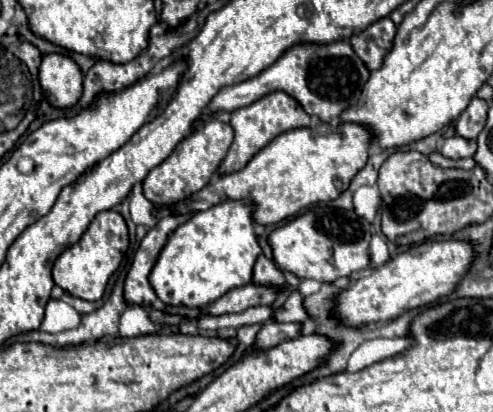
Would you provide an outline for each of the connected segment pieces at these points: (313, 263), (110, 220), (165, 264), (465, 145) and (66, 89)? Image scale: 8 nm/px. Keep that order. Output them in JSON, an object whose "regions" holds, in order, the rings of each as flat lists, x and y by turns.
{"regions":[[[328,206,308,210,270,232,268,244,272,248,272,260,282,272,290,272,298,278,314,278,318,282,334,282,338,276,350,276,370,264,370,224,356,216,354,210]],[[104,210,90,222,82,238,58,256,52,268,52,278,62,290,66,290,72,296,78,296,82,300,100,300,110,276,122,262,126,250,128,250,128,228,124,218,116,210]],[[226,200,206,212,196,212,166,240,150,272,150,284,158,298,170,306,202,308,232,288,250,284,252,268,260,254,254,234,254,204,250,200]],[[452,136,452,138,446,138,442,150,440,150,446,158,468,158,468,156,474,156,476,152,476,142,474,140,464,140,460,136]],[[46,54,38,78,56,108,70,108,82,96,82,72,66,54]]]}

